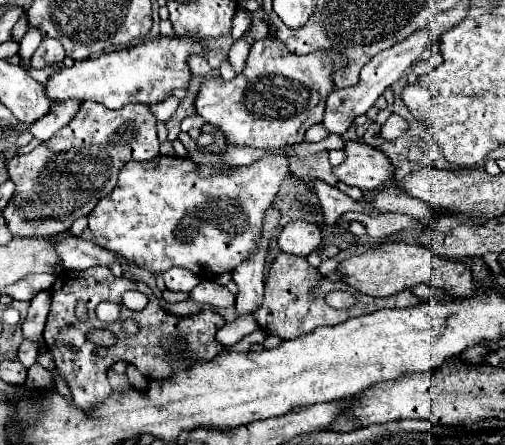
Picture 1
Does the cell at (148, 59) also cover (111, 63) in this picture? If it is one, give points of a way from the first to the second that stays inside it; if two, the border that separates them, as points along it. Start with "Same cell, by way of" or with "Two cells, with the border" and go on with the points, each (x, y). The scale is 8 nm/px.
Same cell, by way of (117, 65)

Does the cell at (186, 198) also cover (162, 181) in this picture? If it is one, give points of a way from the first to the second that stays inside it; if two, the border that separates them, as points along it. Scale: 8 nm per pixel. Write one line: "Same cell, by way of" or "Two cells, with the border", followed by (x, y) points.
Same cell, by way of (174, 191)

